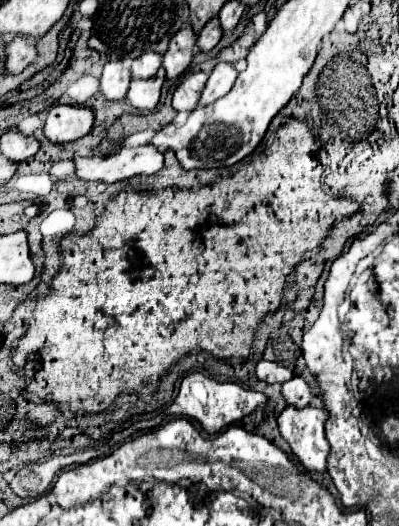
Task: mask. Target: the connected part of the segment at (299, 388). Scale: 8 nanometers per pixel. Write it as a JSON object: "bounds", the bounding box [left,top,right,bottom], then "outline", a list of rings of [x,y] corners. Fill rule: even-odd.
{"bounds":[283,377,313,407],"outline":[[[293,377],[291,381],[283,383],[283,397],[289,405],[307,407],[313,399],[313,387],[303,377]]]}

